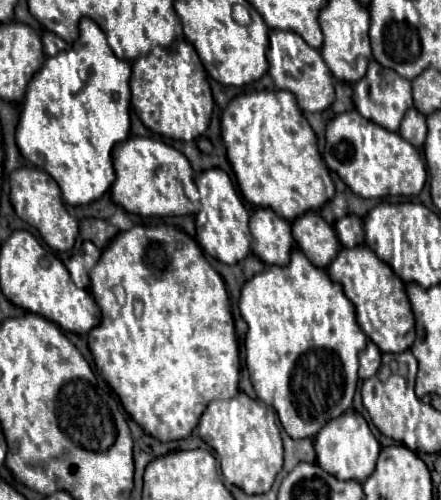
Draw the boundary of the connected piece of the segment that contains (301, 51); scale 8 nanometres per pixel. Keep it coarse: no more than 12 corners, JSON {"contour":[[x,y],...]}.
{"contour":[[273,29],[267,61],[275,87],[303,111],[335,99],[321,53]]}

